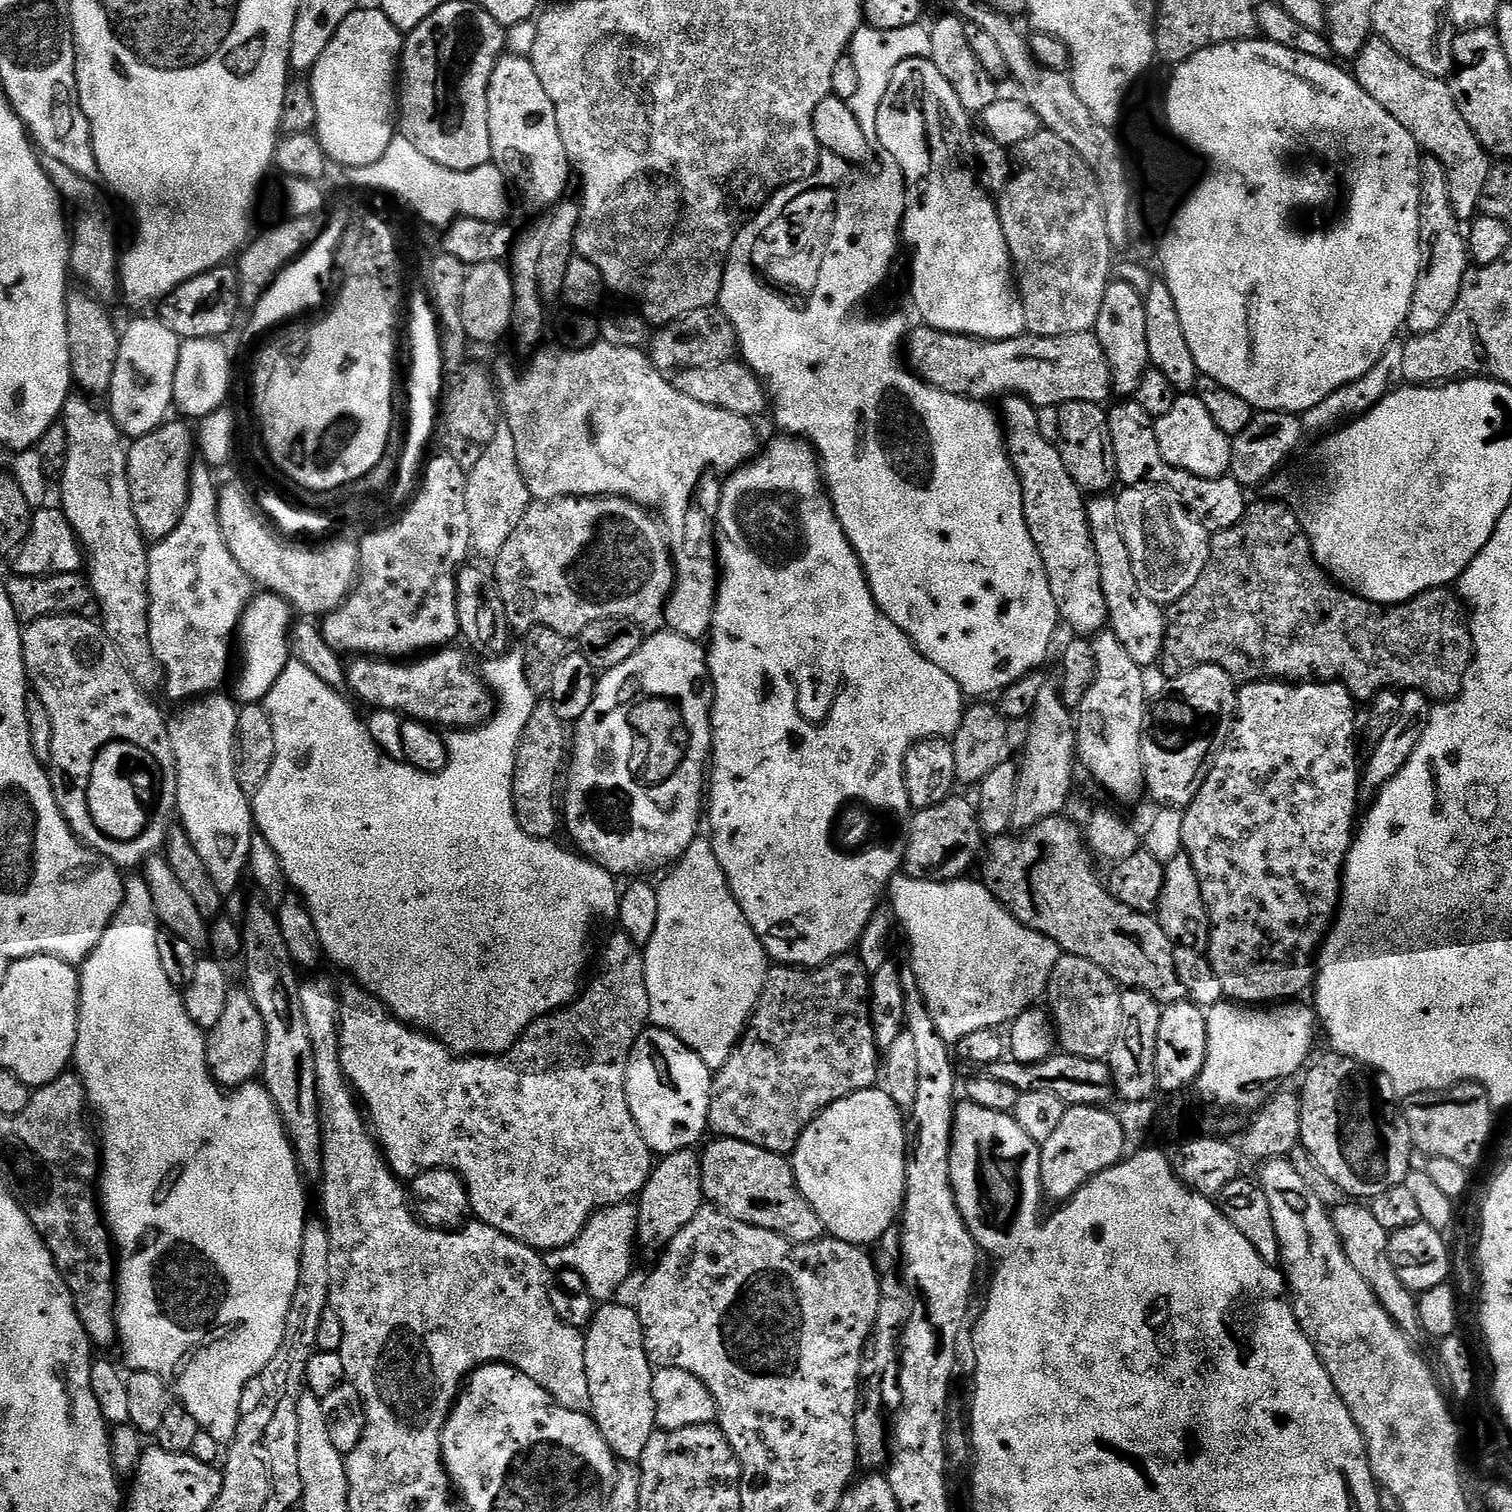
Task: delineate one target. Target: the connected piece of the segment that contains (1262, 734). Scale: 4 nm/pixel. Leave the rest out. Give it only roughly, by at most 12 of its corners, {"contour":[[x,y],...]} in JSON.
{"contour":[[1339,682],[1239,689],[1183,851],[1229,1001],[1313,987],[1358,824]]}

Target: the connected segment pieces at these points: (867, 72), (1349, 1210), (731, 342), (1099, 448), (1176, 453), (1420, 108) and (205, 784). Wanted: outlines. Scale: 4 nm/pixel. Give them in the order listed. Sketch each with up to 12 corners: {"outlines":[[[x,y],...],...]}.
{"outlines":[[[923,23],[862,26],[850,55],[858,68],[851,106],[875,133],[878,106],[902,62],[930,57]],[[1371,1207],[1331,1209],[1350,1266],[1393,1322],[1420,1332],[1417,1297],[1390,1266],[1390,1235]],[[719,307],[699,308],[651,337],[665,374],[737,355]],[[1094,402],[1059,409],[1058,447],[1085,494],[1118,481],[1107,411]],[[1196,395],[1155,425],[1170,466],[1229,475],[1232,441]],[[1373,38],[1357,82],[1446,170],[1457,221],[1494,167],[1443,79]],[[213,693],[168,723],[177,815],[221,892],[255,833],[239,707]]]}

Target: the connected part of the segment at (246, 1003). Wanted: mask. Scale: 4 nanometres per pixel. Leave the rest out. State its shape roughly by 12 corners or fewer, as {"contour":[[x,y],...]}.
{"contour":[[247,990],[229,991],[206,1039],[221,1088],[261,1075],[266,1026]]}

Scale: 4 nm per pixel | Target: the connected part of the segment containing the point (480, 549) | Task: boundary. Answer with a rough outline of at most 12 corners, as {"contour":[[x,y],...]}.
{"contour":[[506,422],[467,471],[473,551],[492,560],[532,499]]}

